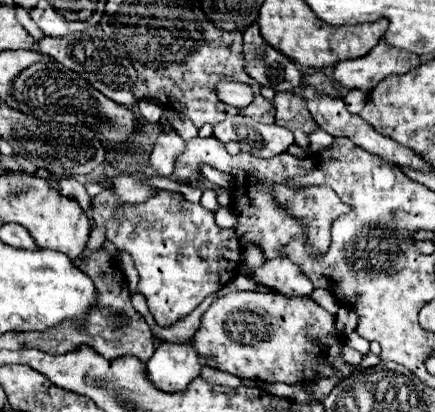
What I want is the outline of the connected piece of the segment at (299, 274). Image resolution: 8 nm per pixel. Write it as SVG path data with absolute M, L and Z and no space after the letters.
M286 256L266 260L260 268L254 270L252 280L274 288L286 296L310 296L314 290L312 282L308 280L308 276L304 276L302 268Z

